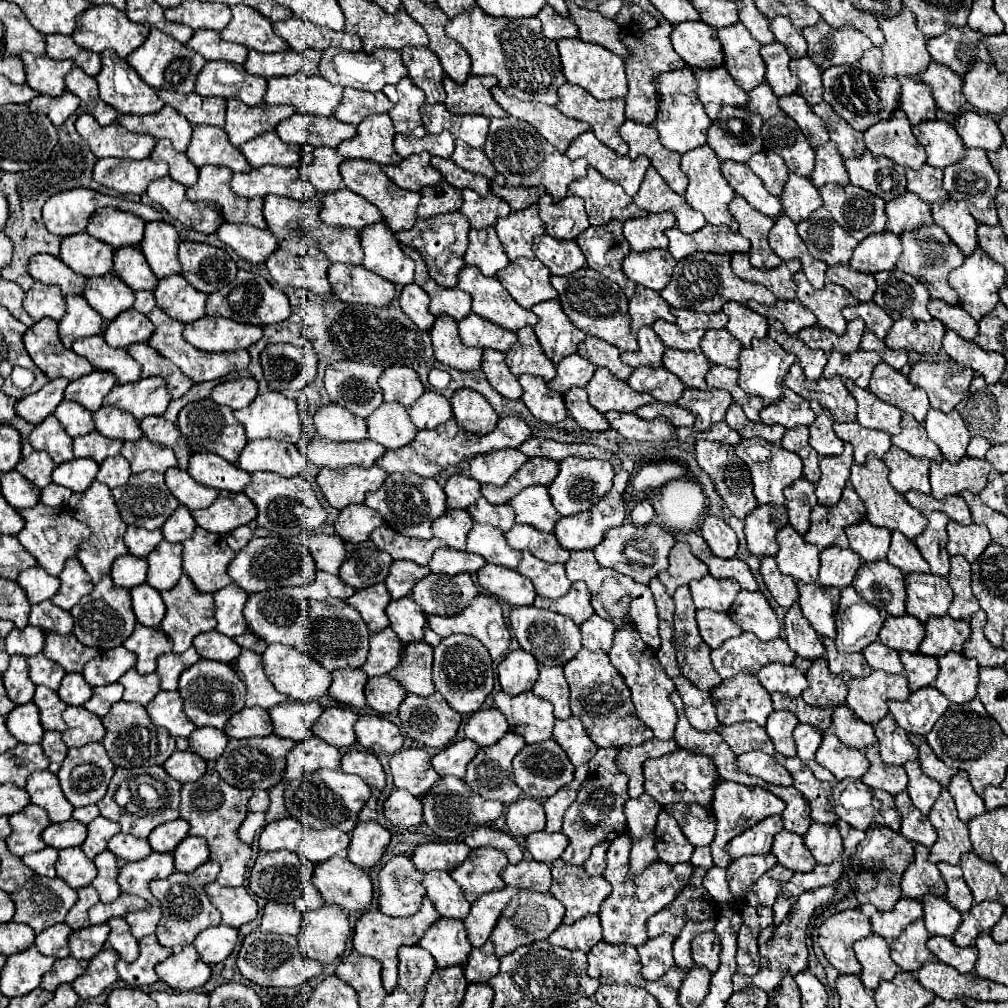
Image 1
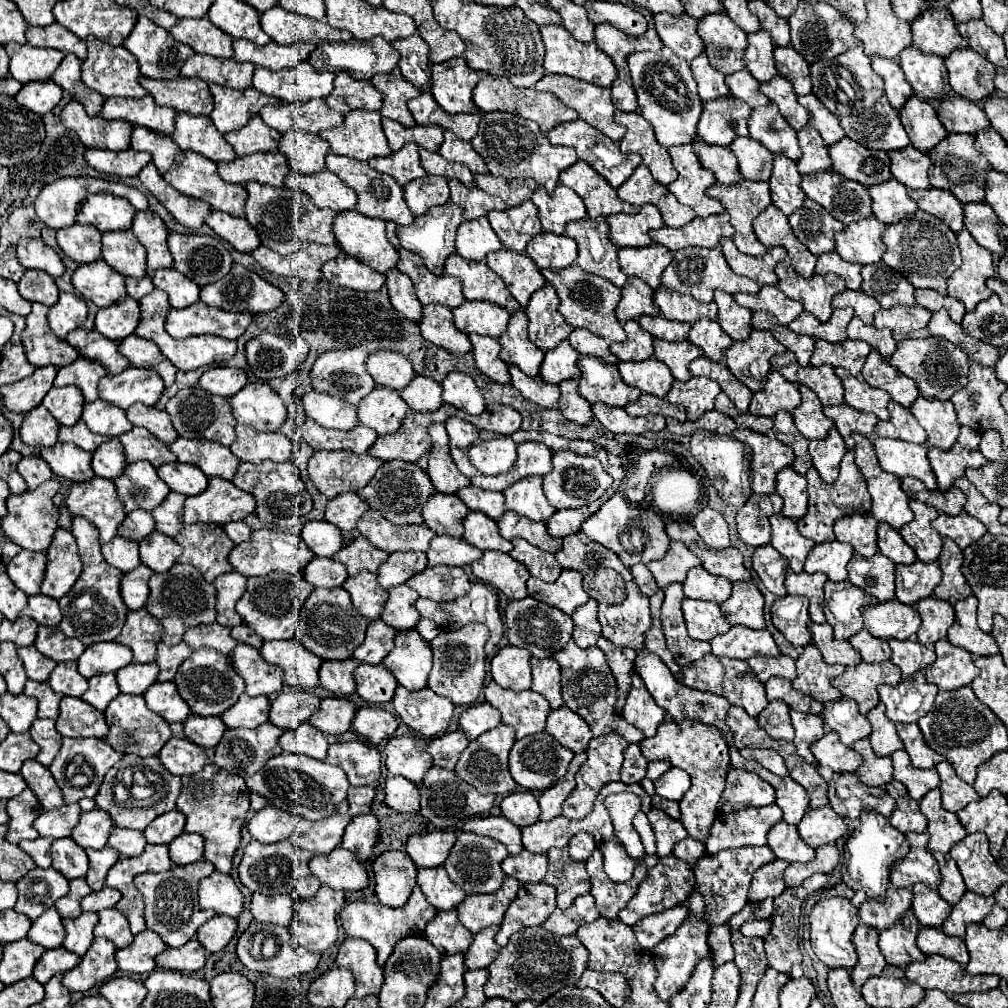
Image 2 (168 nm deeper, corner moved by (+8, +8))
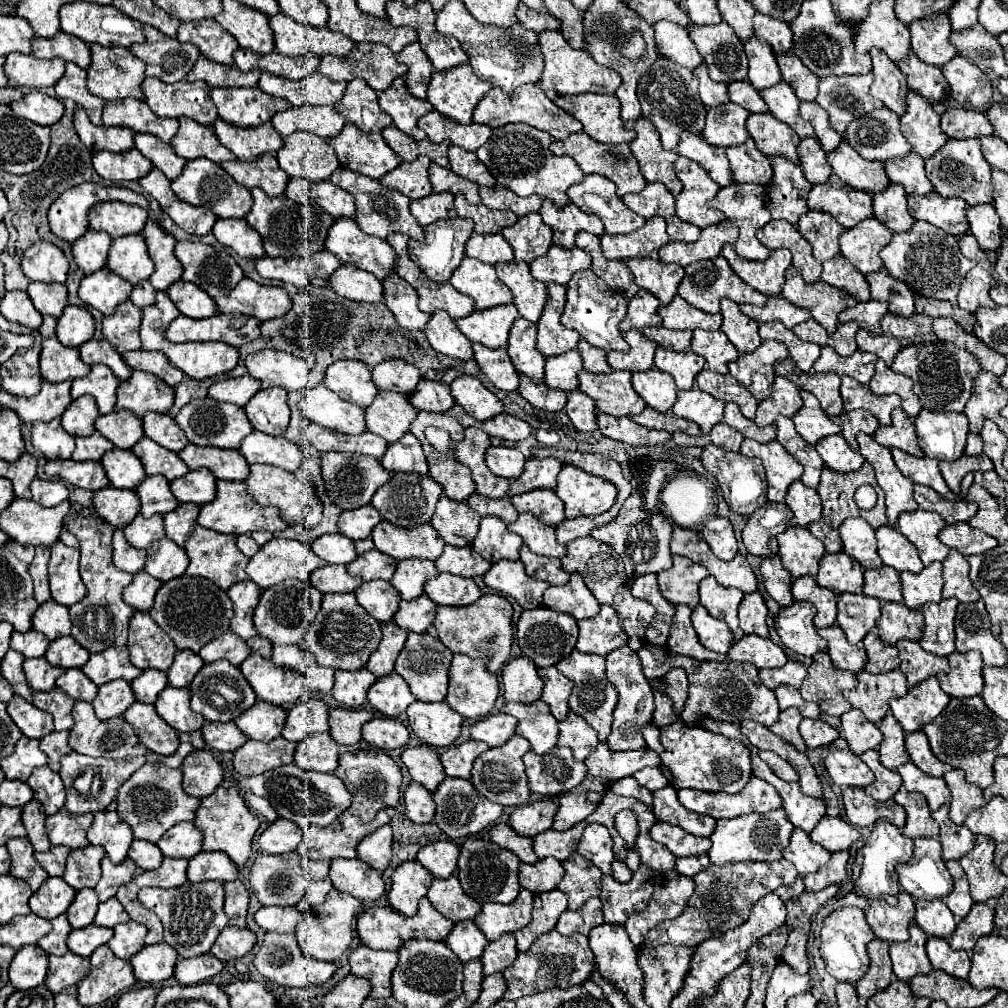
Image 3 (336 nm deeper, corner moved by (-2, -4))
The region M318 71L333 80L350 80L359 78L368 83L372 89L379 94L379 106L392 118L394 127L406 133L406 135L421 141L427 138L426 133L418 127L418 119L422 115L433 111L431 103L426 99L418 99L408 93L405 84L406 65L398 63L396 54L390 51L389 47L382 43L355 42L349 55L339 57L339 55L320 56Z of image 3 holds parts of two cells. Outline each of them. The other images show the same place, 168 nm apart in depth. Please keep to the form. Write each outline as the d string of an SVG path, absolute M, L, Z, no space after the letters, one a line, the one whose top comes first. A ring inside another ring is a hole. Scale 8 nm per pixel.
M355 42L349 55L339 57L339 55L320 56L318 71L333 80L350 80L359 78L368 83L377 93L386 91L398 77L404 77L407 72L406 65L398 63L396 54L390 51L389 47L382 43Z
M398 77L386 91L378 94L379 106L392 118L394 127L416 141L427 138L417 122L422 115L433 111L433 107L426 99L418 99L408 93L404 77Z

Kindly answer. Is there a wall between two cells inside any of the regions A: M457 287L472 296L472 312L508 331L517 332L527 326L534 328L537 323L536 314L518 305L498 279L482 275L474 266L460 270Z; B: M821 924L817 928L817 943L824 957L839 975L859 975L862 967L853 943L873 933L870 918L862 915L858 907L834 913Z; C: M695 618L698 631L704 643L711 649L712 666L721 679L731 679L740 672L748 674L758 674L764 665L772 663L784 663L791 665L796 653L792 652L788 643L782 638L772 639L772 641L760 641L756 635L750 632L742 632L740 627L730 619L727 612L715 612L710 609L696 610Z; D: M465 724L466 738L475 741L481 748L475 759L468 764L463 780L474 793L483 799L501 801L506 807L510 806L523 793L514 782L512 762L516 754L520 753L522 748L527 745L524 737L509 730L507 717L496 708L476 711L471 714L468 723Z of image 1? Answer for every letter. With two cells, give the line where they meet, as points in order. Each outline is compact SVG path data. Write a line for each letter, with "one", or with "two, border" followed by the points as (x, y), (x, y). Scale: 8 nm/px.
A: one
B: one
C: two, border (742, 632), (731, 636), (711, 650)
D: two, border (509, 730), (492, 744), (481, 748)

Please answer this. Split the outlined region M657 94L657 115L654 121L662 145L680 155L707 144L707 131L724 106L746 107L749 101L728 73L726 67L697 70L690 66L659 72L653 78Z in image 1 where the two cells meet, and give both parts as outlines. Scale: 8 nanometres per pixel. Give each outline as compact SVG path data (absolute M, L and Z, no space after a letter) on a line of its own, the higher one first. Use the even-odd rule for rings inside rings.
M723 65L712 69L696 69L695 76L696 93L710 120L716 119L724 106L746 107L749 101L747 92L736 85Z
M685 66L668 72L659 72L653 78L657 94L657 115L654 121L662 145L680 155L707 144L707 131L712 124L696 93L695 68Z

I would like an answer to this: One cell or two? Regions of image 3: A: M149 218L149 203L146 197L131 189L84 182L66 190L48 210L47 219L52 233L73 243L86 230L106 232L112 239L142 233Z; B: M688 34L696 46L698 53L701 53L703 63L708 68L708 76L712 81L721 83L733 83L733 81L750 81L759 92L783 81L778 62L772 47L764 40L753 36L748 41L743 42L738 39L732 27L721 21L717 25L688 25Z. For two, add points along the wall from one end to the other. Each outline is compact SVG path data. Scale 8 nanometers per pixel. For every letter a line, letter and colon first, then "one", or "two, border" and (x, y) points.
A: two, border (148, 210), (138, 204), (119, 200), (98, 202), (87, 213), (89, 229)
B: two, border (743, 42), (743, 51), (747, 57), (747, 79)

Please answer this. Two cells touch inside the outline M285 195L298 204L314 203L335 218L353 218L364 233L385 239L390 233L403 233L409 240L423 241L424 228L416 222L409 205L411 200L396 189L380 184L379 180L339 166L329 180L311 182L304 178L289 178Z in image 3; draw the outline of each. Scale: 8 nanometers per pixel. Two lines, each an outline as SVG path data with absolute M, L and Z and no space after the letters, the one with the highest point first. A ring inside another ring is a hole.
M341 166L332 172L329 180L332 181L334 186L338 186L354 196L356 214L353 219L364 233L386 240L388 234L397 232L407 235L409 240L423 241L424 228L416 222L416 219L410 213L411 200L406 195L380 184L379 180L365 177L361 173L356 173L356 171Z
M289 178L285 195L294 203L314 203L335 218L354 218L356 214L354 196L334 186L331 180L311 182L304 178Z

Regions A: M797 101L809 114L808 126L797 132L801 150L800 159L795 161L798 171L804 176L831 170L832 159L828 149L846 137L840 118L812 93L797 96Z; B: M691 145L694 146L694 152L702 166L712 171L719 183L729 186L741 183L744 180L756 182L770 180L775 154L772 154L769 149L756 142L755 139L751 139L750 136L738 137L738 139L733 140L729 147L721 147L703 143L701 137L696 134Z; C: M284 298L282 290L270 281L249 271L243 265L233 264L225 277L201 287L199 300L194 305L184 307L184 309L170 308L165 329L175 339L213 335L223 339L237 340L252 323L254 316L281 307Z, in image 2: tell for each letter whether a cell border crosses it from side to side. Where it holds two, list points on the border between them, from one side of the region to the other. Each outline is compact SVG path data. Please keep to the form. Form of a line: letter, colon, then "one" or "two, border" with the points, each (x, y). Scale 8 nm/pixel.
A: two, border (808, 126), (811, 126), (819, 134), (823, 143), (828, 148)
B: two, border (729, 147), (736, 157), (736, 166), (745, 179)
C: two, border (199, 300), (224, 310), (247, 311), (254, 315)

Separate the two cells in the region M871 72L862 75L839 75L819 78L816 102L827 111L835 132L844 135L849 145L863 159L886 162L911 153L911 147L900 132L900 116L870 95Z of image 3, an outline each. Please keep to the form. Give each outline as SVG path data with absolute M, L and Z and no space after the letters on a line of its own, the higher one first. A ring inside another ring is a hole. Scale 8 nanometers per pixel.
M871 72L819 78L816 102L827 111L835 132L844 135L853 119L882 109L885 105L870 95Z
M886 106L853 119L844 137L863 159L886 162L911 153L910 145L900 132L900 116Z

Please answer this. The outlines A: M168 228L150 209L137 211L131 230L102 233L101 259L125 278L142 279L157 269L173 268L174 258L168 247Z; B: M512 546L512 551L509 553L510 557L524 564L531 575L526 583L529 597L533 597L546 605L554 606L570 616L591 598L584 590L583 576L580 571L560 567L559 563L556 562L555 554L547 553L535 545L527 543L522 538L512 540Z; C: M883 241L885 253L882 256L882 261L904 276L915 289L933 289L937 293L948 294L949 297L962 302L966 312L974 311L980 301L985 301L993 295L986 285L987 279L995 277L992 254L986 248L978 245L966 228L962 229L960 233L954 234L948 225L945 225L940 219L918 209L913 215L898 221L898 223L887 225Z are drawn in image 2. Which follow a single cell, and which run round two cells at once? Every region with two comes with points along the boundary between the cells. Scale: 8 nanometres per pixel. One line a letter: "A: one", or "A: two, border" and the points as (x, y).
A: two, border (131, 230), (145, 250), (146, 268), (149, 271)
B: two, border (563, 569), (557, 579), (553, 581), (544, 581), (531, 576)
C: two, border (957, 234), (956, 241), (960, 251), (961, 262), (946, 278), (947, 293)

